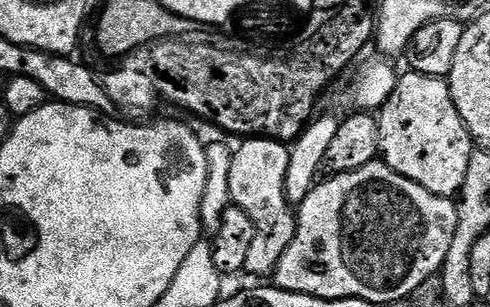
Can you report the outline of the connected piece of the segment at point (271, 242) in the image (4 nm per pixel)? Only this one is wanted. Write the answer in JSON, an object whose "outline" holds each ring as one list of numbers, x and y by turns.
{"outline":[[247,137,240,143,243,144,234,148,229,165,229,193,231,203,249,213,255,230,243,271,270,276,295,236,297,215,285,193,285,173,289,169,291,152,286,142,277,139]]}

